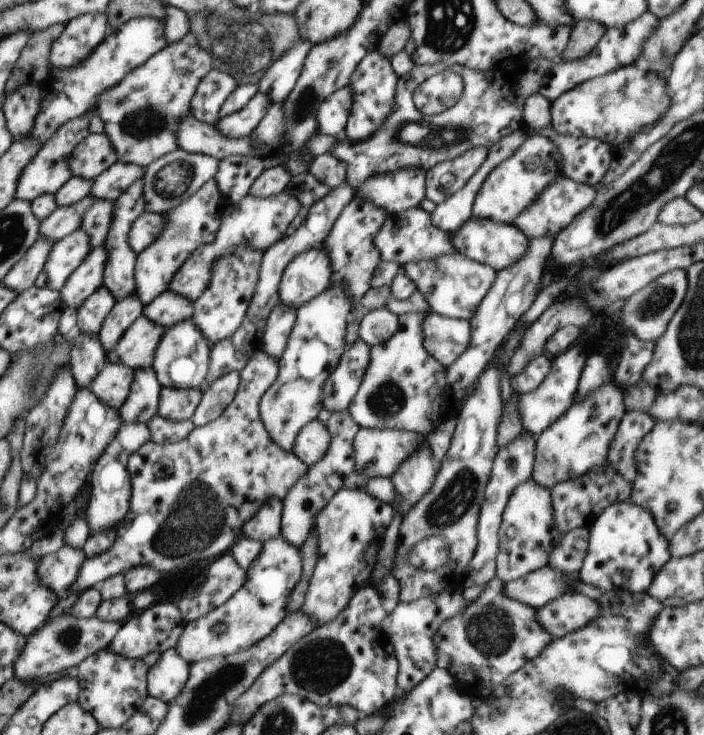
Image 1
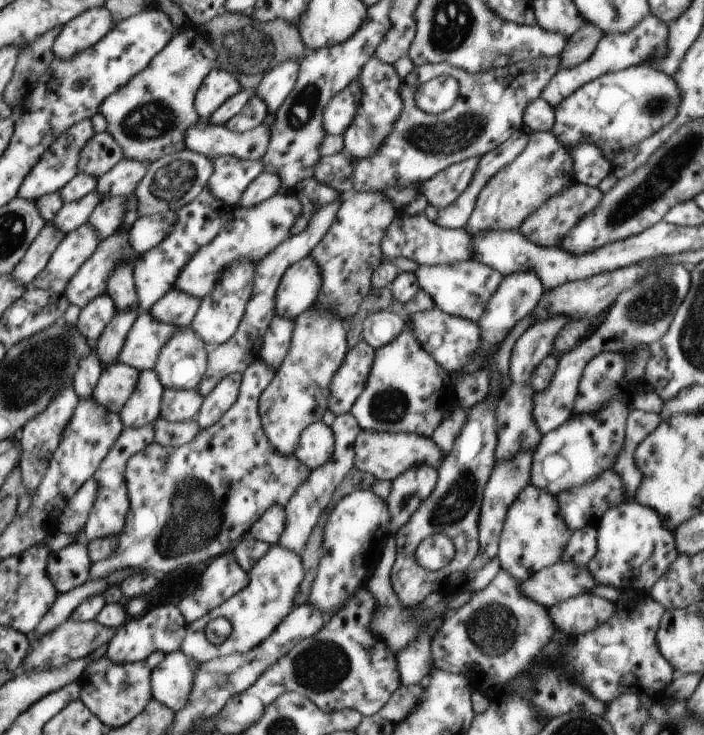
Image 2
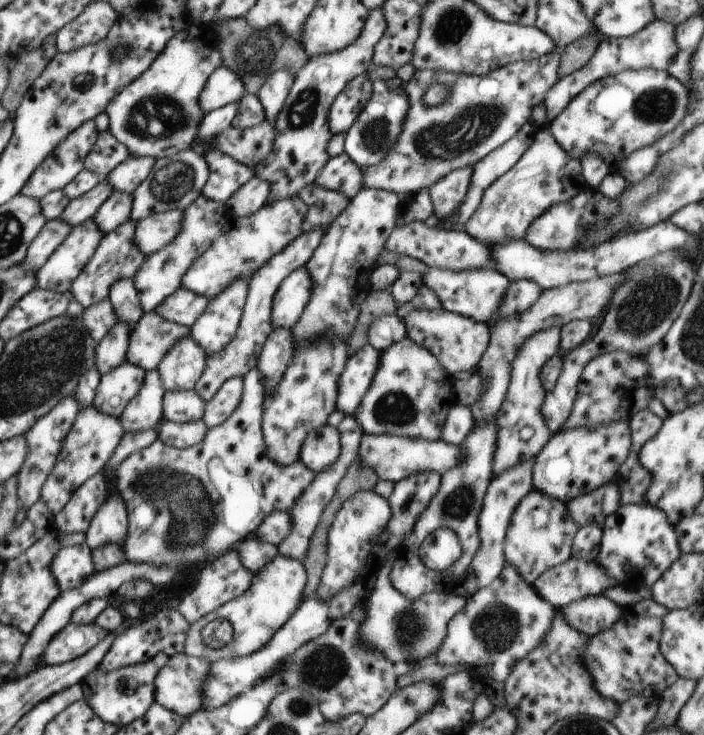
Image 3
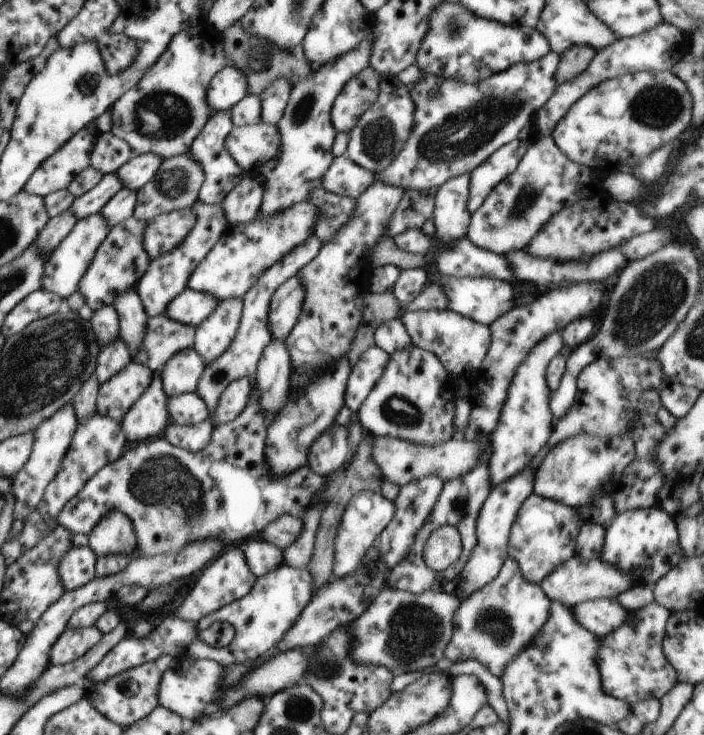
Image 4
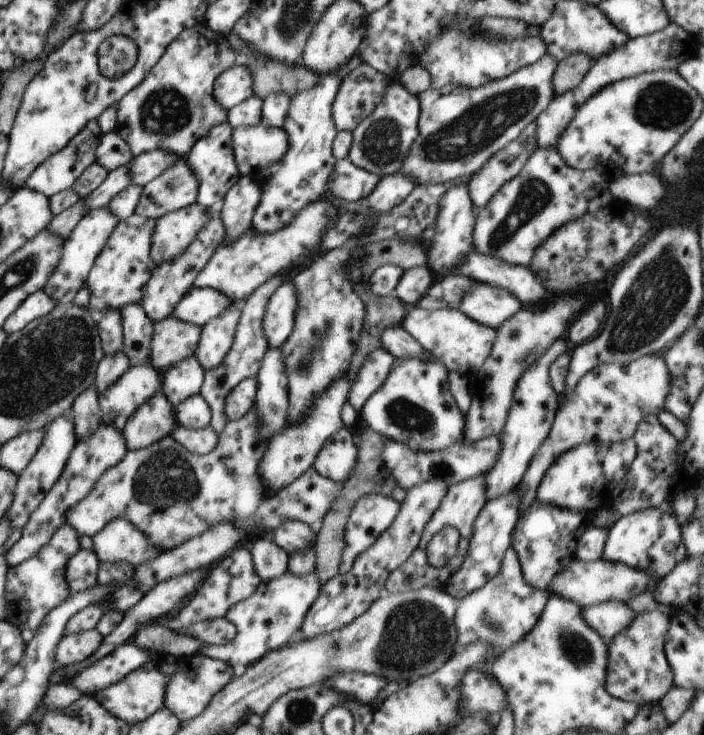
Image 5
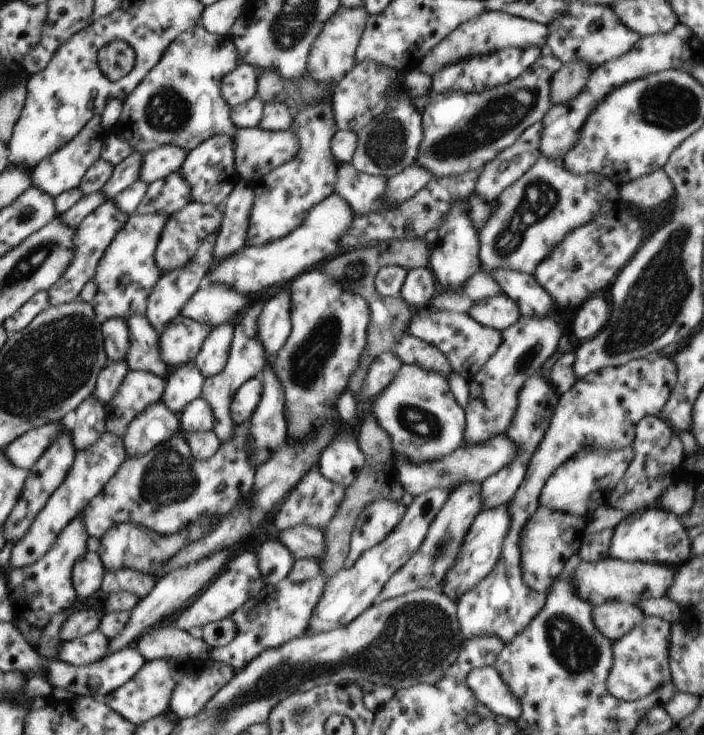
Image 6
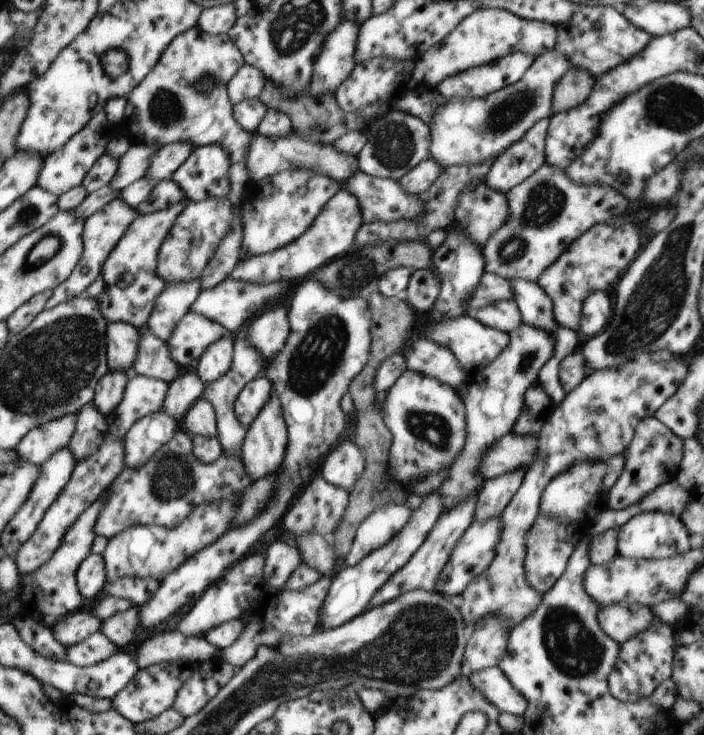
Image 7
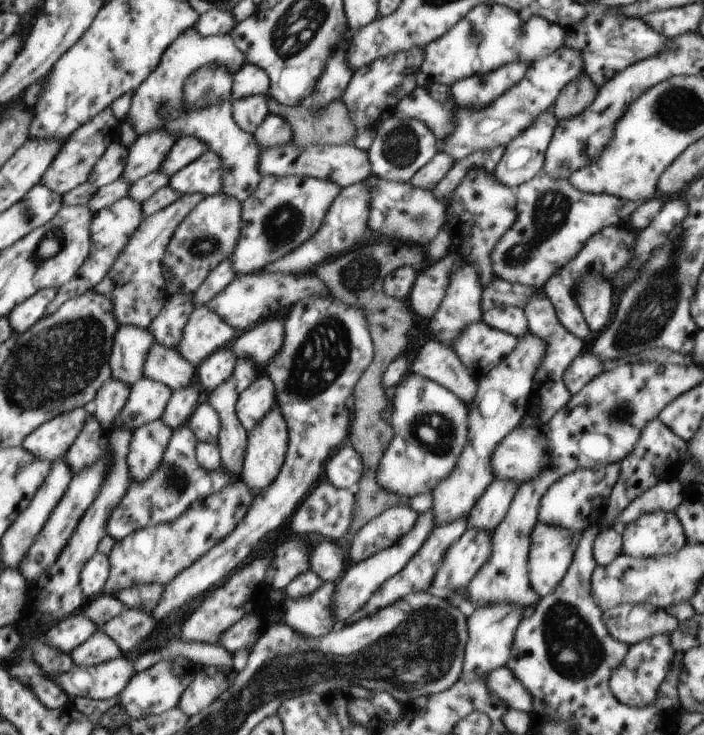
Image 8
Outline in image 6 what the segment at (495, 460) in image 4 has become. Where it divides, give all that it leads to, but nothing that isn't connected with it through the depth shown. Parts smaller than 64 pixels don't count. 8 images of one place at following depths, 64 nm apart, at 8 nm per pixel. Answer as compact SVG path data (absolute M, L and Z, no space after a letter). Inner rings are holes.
M540 372L531 376L524 383L523 389L519 394L520 406L518 406L518 412L516 412L516 416L514 416L514 420L510 424L510 430L508 430L508 436L518 444L520 454L518 454L518 458L510 466L506 466L498 474L493 474L483 480L481 483L481 512L508 504L514 498L520 484L522 484L524 474L528 470L530 454L534 454L538 442L542 440L542 436L544 436L544 432L546 432L546 428L550 424L550 418L554 414L556 404L558 404L558 394L548 384L549 382L543 377L543 373L540 374Z

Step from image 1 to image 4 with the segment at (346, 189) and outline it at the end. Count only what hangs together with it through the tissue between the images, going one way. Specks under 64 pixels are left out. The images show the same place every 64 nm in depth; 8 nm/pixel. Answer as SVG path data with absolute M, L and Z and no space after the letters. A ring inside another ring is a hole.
M313 234L305 243L297 246L280 262L266 269L259 276L258 282L252 285L252 288L249 288L248 292L242 297L243 309L235 339L222 356L219 356L212 364L205 366L205 371L202 373L196 389L196 392L202 397L212 415L215 414L220 395L231 382L244 377L254 379L257 375L257 364L260 357L266 346L273 339L268 326L268 313L274 291L290 277L296 276L298 271L321 251L321 248L321 242Z

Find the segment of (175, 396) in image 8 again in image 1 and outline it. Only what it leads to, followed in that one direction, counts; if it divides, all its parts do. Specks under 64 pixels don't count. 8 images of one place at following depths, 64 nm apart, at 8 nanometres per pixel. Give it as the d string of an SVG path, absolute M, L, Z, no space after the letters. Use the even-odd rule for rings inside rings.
M190 319L165 328L155 350L153 366L158 382L163 387L177 389L203 389L209 369L212 345Z

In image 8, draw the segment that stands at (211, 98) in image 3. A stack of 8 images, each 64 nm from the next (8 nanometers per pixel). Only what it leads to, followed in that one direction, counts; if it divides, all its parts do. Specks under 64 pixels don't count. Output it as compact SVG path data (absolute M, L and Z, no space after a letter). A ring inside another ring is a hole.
M246 63L233 76L232 100L269 92L271 82L268 73L258 65Z

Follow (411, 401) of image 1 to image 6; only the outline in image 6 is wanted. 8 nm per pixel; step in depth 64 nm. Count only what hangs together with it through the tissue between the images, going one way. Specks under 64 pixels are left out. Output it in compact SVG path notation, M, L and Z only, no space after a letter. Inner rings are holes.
M403 364L394 380L380 393L372 412L390 435L394 455L419 465L440 460L462 444L465 412L456 402L448 381L434 371Z

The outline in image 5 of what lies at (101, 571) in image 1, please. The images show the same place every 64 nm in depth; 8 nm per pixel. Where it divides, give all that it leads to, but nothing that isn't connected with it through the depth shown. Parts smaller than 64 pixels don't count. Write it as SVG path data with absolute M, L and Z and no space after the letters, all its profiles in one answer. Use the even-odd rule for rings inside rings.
M254 406L240 420L226 423L225 429L218 435L216 448L210 454L192 454L172 436L152 443L148 448L128 451L116 466L108 469L98 479L85 499L69 508L66 523L71 524L79 533L93 537L95 533L102 532L112 519L122 517L133 522L160 550L173 549L222 521L234 522L236 526L250 530L266 524L266 528L274 530L286 520L300 520L318 529L326 512L333 506L336 482L326 480L314 468L310 468L302 474L300 480L292 482L290 488L284 488L273 497L268 497L257 469L266 448L266 442L259 438L258 427L259 420Z

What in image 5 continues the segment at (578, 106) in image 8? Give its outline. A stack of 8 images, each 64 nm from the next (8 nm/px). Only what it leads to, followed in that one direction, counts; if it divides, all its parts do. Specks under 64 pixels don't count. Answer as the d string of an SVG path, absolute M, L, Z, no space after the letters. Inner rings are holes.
M572 53L563 61L558 62L552 79L555 96L563 95L576 88L593 63L594 60L583 53Z

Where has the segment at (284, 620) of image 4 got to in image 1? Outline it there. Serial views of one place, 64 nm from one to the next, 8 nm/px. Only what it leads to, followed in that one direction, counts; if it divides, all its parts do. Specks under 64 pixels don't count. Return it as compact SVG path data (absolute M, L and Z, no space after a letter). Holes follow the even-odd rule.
M281 536L267 540L246 572L246 582L234 596L203 617L186 623L183 635L175 648L186 662L196 663L220 655L245 651L268 636L288 614L287 601L303 573L299 548L286 542ZM218 623L227 626L222 634L212 630Z

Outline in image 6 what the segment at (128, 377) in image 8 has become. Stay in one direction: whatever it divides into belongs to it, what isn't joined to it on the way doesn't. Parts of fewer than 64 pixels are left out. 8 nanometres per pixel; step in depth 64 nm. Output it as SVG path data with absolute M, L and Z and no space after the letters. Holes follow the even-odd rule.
M111 318L101 324L104 348L110 363L124 361L130 346L129 330L126 320Z

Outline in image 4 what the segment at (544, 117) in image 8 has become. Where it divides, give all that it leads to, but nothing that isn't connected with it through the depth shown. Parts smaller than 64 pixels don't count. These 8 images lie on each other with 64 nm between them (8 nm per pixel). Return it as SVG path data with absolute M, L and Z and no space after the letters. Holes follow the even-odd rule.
M532 121L520 131L518 137L501 146L471 172L467 200L467 209L471 214L482 206L494 187L516 170L524 153L539 137L539 130Z

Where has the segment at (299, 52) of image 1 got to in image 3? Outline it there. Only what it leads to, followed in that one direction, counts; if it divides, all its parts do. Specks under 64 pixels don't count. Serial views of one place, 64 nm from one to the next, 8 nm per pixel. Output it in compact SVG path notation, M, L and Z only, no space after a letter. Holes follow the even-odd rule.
M276 70L266 77L262 88L260 88L257 96L262 102L266 120L271 124L275 123L280 110L284 107L286 98L294 85L295 77L296 74L292 70Z

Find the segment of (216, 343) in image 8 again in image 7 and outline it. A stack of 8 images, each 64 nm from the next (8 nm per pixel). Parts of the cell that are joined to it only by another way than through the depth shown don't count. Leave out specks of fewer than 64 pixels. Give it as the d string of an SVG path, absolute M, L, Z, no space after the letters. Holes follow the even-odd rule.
M188 312L167 340L171 357L185 370L194 370L205 350L229 334L218 321Z

